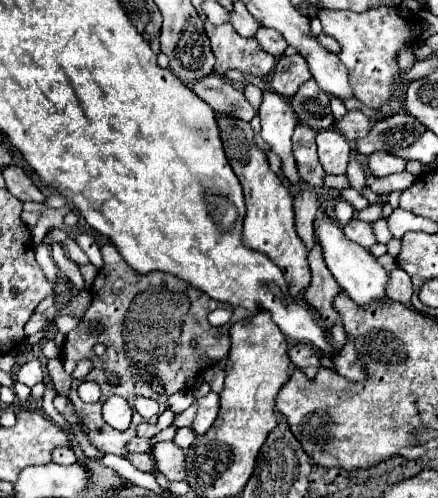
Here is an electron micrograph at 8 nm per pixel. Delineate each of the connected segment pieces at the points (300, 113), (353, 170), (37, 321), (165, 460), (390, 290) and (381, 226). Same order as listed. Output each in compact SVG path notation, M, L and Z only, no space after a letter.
M308 79L298 93L290 99L290 105L300 123L308 125L314 131L328 131L334 125L334 117L330 111L328 95L316 85L314 79Z
M356 153L350 155L350 163L348 163L346 175L348 175L350 185L352 185L358 193L364 193L364 189L366 189L366 175L364 175L364 171L362 171L362 165L360 165L358 159L356 159Z
M34 313L30 317L30 321L26 323L26 335L32 335L32 333L42 331L48 325L48 321L50 321L50 317L46 313Z
M172 441L156 443L152 447L152 457L156 461L156 469L168 479L168 481L182 481L186 475L184 467L184 449L176 447Z
M400 267L392 269L392 271L390 271L390 281L388 281L386 293L388 293L388 297L390 297L392 301L410 303L410 297L412 297L412 283L410 283L408 273L402 271Z
M384 219L374 221L372 223L372 229L374 229L374 235L376 235L376 241L378 243L388 243L392 239L392 233L390 233L390 229L388 229L388 225L386 225Z

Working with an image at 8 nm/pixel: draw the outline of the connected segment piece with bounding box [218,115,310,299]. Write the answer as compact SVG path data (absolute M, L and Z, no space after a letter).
M218 115L218 127L220 127L222 141L224 141L226 157L244 189L246 217L244 217L244 229L242 229L242 243L244 247L250 247L252 251L260 251L268 255L282 271L286 271L288 293L292 299L298 299L298 295L306 291L306 287L310 285L310 267L306 259L308 249L296 235L290 191L278 179L278 175L270 171L264 151L260 151L254 143L254 133L250 129L250 123L238 121L234 117Z

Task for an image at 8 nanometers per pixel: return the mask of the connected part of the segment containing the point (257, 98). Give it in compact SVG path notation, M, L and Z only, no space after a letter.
M246 85L244 95L246 95L248 103L258 111L258 107L260 107L260 103L262 103L262 91L260 91L258 87L254 87L254 85Z

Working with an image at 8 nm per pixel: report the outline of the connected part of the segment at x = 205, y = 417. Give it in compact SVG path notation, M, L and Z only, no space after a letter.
M210 391L208 395L198 399L198 411L196 411L196 417L190 429L196 431L196 435L204 435L210 429L210 425L214 423L216 415L218 415L218 395Z

